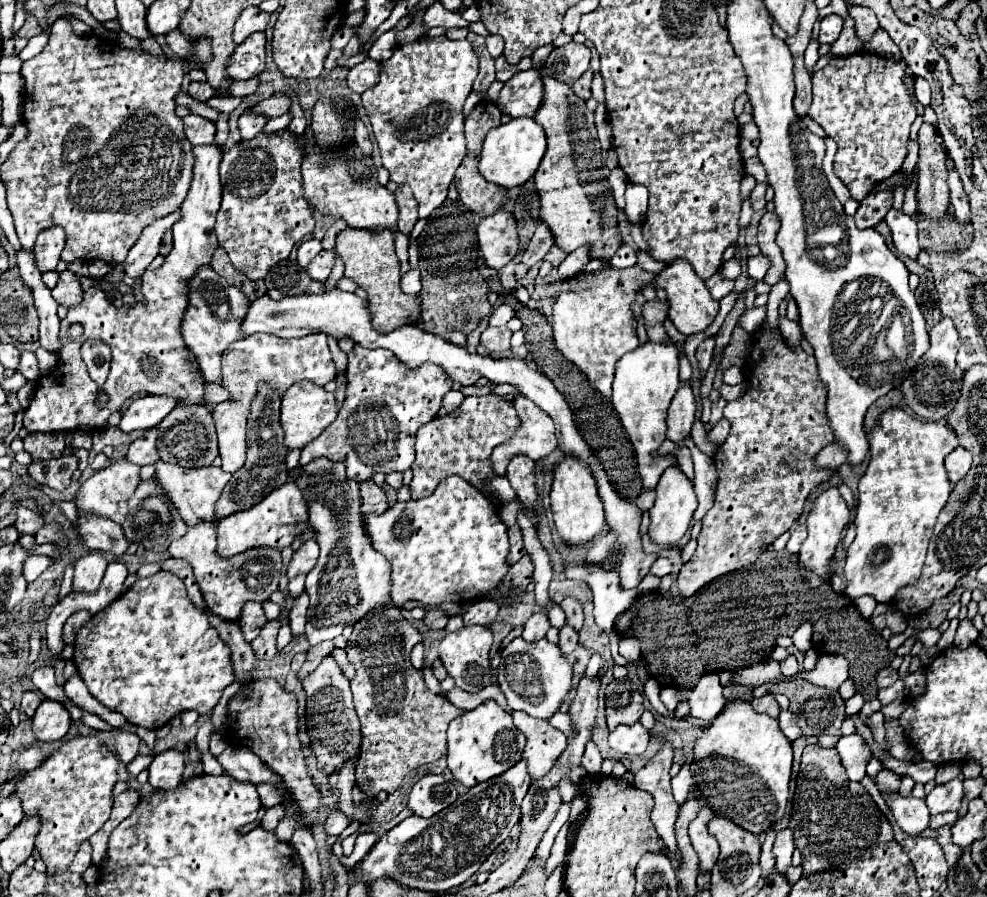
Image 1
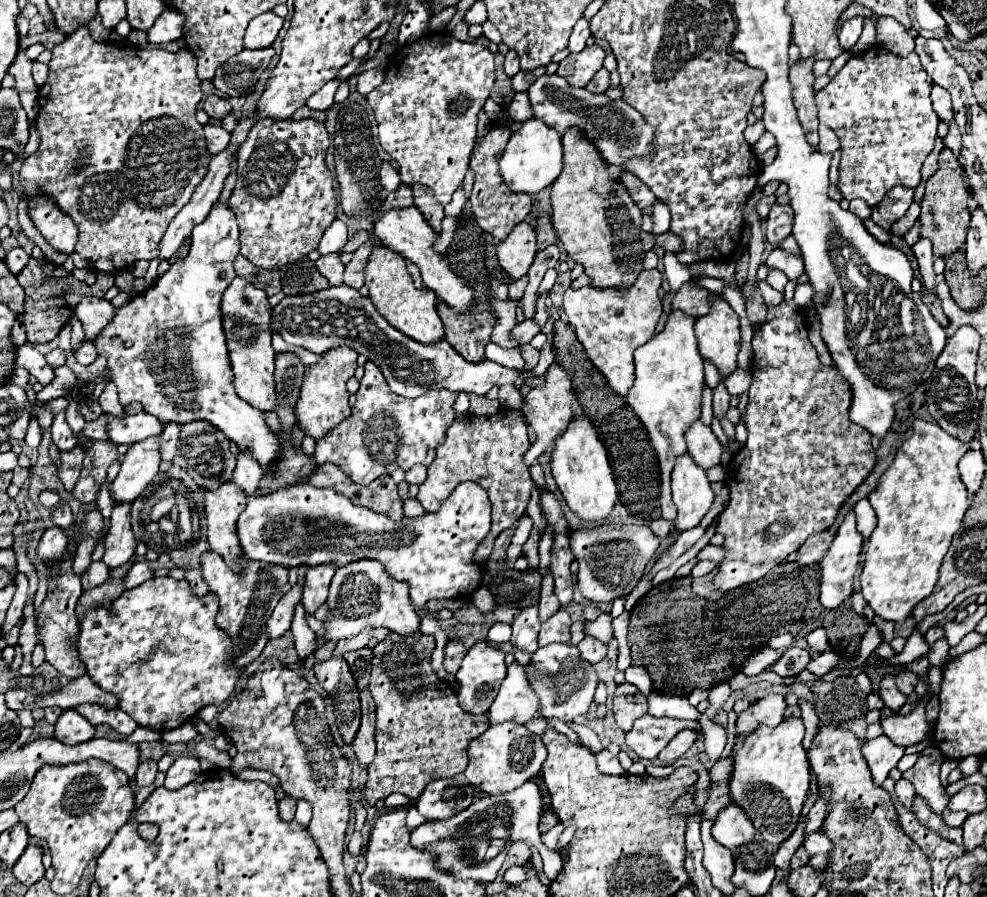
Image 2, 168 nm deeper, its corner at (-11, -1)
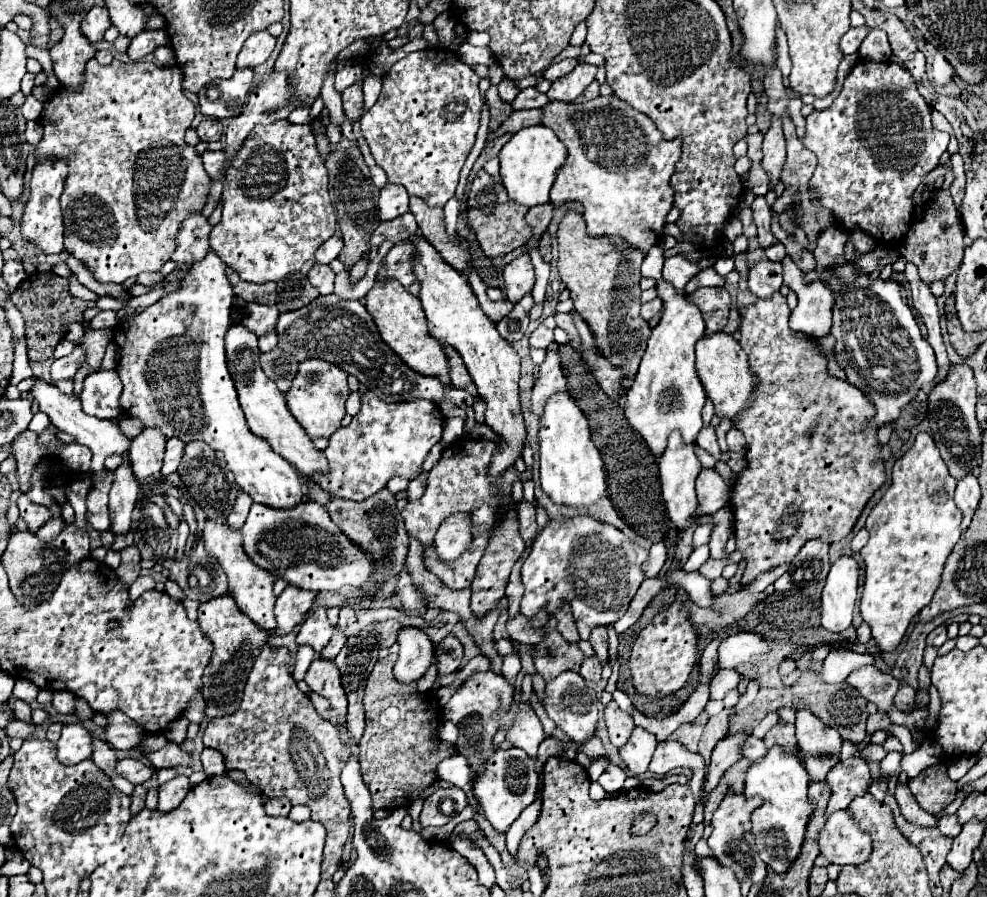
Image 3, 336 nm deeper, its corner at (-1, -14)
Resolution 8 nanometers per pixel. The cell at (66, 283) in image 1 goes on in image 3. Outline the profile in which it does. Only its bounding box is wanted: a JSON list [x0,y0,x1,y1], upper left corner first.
[74,324,112,396]

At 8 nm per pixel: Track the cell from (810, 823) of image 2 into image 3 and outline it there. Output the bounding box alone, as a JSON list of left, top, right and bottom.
[826,758,870,816]

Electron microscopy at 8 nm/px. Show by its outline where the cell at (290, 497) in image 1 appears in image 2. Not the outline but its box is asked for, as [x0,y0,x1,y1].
[236,481,490,607]

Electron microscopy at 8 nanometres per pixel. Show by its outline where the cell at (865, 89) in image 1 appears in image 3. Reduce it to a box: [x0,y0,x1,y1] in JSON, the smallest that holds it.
[802,60,950,242]

